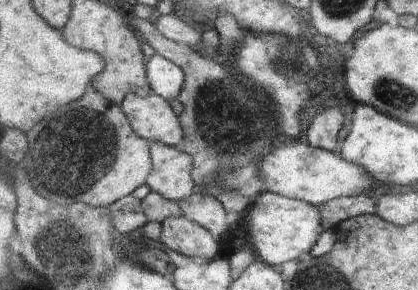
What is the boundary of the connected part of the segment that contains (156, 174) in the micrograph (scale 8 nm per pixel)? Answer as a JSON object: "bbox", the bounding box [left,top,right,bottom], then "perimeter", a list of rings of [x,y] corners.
{"bbox":[146,141,195,202],"perimeter":[[[159,141],[151,142],[150,154],[153,169],[146,179],[146,185],[170,200],[178,202],[189,198],[195,187],[191,175],[193,157],[176,146]]]}

